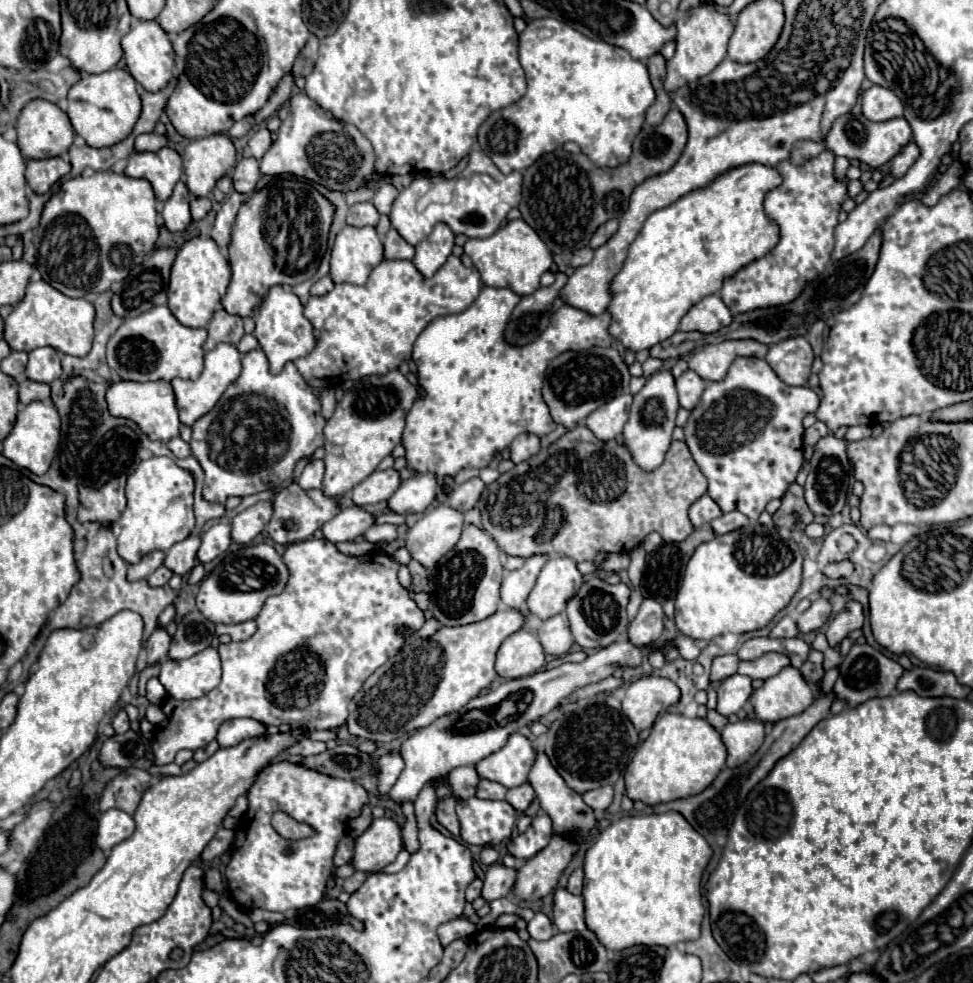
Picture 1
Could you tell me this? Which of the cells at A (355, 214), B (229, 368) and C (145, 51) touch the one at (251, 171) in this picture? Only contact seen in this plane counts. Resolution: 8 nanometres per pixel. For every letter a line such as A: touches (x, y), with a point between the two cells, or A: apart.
A: apart
B: apart
C: apart

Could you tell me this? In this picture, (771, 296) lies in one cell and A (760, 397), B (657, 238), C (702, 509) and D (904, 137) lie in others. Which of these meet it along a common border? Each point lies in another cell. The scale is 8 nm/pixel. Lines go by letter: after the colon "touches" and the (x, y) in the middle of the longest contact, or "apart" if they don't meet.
A: apart
B: touches (769, 220)
C: apart
D: touches (831, 152)

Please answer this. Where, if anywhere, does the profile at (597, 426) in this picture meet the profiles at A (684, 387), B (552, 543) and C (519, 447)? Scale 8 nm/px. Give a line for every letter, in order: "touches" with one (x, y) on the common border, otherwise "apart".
A: apart
B: touches (598, 437)
C: apart

